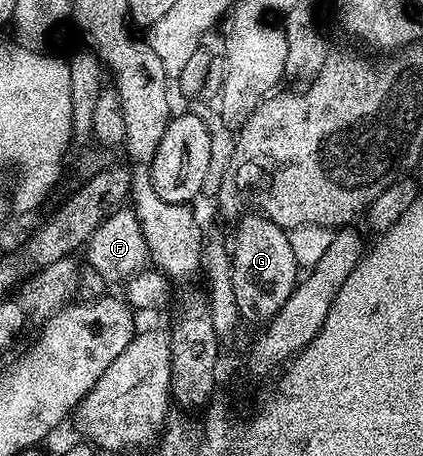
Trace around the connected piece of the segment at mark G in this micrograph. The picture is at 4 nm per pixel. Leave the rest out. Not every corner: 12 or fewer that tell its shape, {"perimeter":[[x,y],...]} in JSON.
{"perimeter":[[248,217],[229,254],[244,323],[267,324],[301,267],[288,231]]}

